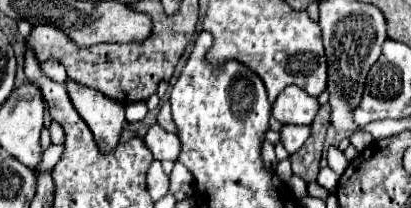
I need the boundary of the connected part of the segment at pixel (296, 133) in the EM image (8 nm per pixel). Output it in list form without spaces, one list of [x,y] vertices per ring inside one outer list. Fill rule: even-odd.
[[[285,124],[281,126],[281,144],[287,152],[297,152],[303,142],[309,138],[311,128],[309,126],[295,126],[295,124]]]

